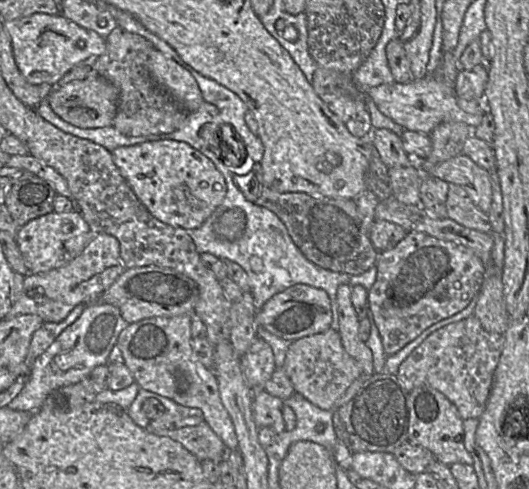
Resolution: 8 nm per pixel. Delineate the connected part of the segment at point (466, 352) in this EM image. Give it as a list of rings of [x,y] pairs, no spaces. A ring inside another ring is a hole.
[[[472,314],[431,333],[401,363],[396,377],[408,392],[425,385],[440,391],[456,406],[463,421],[479,418],[486,407],[504,342],[504,333],[484,330]]]

